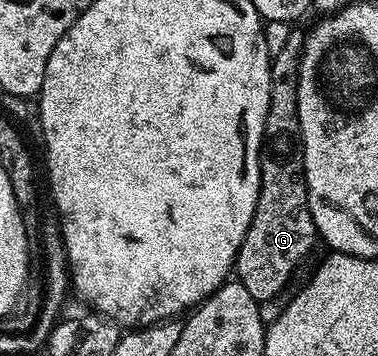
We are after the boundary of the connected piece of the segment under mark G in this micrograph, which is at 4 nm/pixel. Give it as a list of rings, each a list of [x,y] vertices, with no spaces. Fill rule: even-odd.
[[[290,30],[283,49],[271,59],[271,101],[267,109],[265,139],[261,143],[261,180],[259,197],[247,237],[237,254],[236,282],[242,283],[258,303],[265,305],[289,283],[297,266],[309,255],[313,242],[318,242],[317,226],[313,223],[303,161],[303,137],[299,125],[297,78],[301,50],[305,48],[306,32]]]

